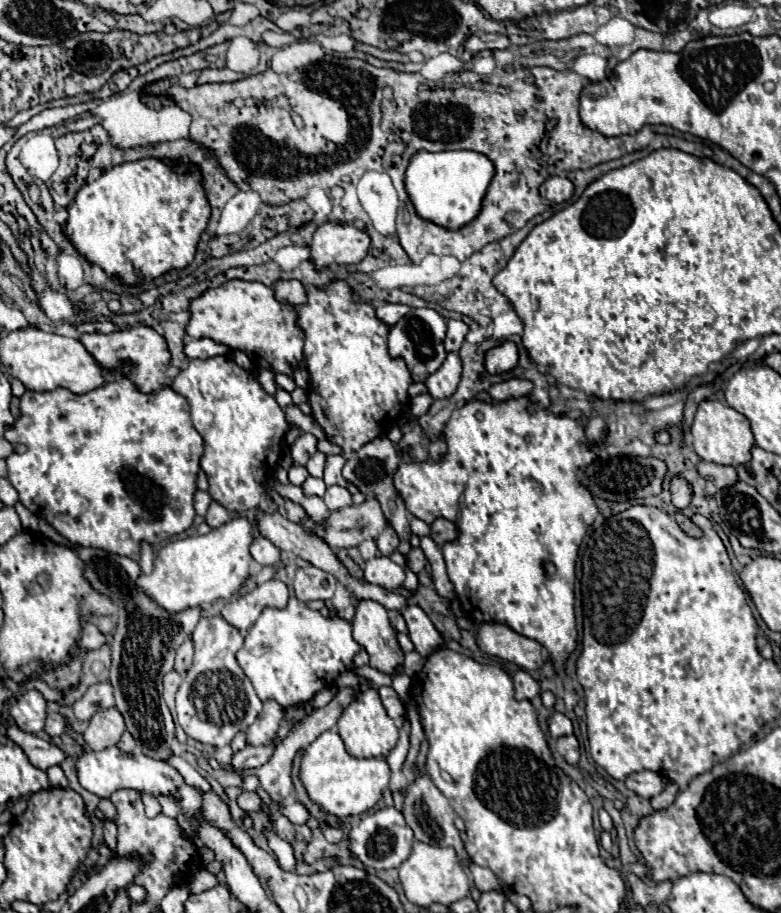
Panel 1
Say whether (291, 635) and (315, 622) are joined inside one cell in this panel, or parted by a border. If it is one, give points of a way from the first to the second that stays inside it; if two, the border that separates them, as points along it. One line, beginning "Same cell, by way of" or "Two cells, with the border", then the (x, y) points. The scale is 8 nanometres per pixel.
Same cell, by way of (302, 630)

